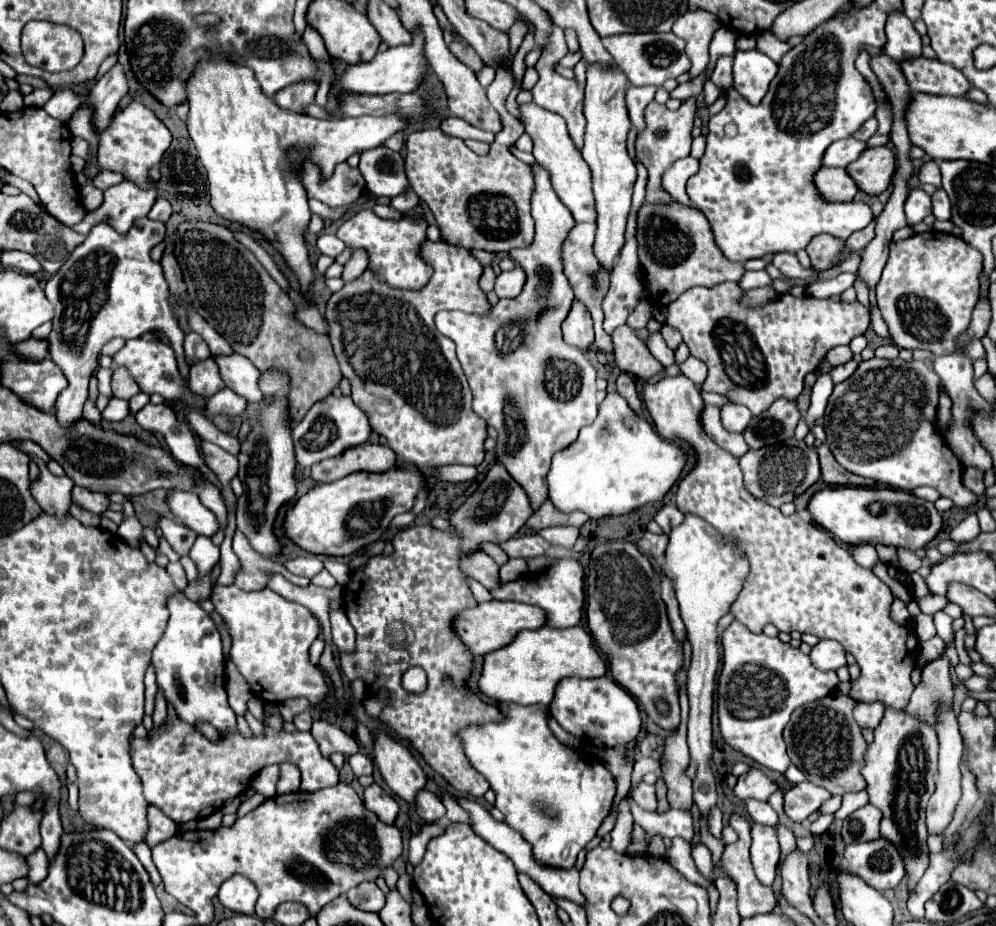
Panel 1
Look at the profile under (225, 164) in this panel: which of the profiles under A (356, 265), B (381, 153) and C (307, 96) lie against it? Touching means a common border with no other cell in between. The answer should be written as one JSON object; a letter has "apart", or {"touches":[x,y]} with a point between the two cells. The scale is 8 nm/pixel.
{"A":"apart","B":{"touches":[371,148]},"C":{"touches":[285,107]}}

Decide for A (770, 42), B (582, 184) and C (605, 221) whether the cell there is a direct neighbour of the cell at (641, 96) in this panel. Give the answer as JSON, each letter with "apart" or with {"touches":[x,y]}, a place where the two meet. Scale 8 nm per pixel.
{"A":"apart","B":"apart","C":{"touches":[626,107]}}

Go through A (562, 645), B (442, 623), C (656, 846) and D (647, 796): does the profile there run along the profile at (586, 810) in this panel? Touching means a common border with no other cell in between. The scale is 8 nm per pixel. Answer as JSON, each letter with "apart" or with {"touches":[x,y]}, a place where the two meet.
{"A":{"touches":[524,705]},"B":{"touches":[464,749]},"C":"apart","D":"apart"}

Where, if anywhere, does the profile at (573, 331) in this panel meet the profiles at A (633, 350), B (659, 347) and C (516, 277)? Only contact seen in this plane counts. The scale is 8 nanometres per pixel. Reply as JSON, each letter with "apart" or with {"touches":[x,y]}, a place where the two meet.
{"A":"apart","B":"apart","C":"apart"}

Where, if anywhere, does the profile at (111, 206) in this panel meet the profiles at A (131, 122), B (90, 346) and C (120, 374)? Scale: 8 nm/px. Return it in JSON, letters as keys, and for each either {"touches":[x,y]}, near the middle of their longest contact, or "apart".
{"A":{"touches":[137,184]},"B":{"touches":[114,227]},"C":"apart"}

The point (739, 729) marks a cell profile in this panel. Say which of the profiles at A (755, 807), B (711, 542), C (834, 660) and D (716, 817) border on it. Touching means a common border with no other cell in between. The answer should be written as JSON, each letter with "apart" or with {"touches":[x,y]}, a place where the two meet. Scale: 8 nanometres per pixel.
{"A":"apart","B":{"touches":[721,662]},"C":{"touches":[818,667]},"D":"apart"}

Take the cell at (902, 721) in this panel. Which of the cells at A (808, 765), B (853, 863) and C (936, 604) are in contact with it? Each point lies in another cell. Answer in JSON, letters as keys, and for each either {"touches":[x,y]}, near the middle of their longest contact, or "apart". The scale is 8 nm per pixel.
{"A":{"touches":[864,763]},"B":{"touches":[898,850]},"C":"apart"}

